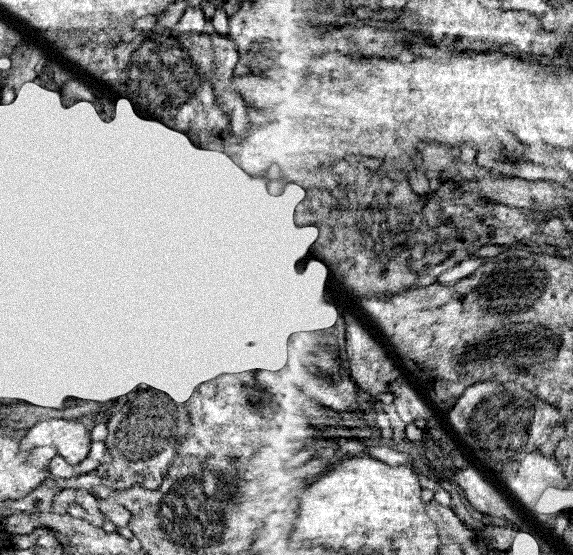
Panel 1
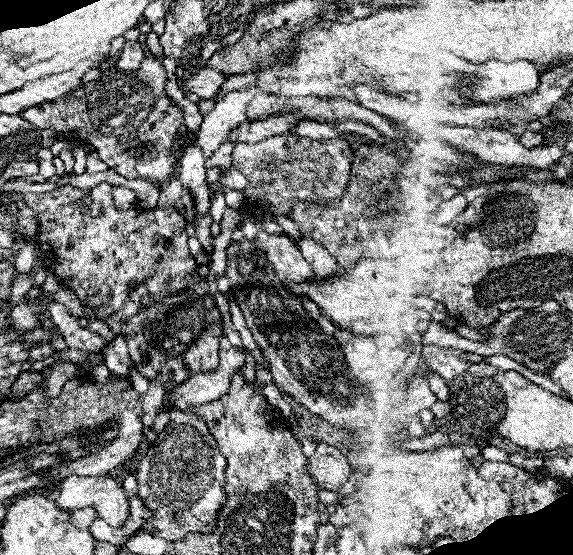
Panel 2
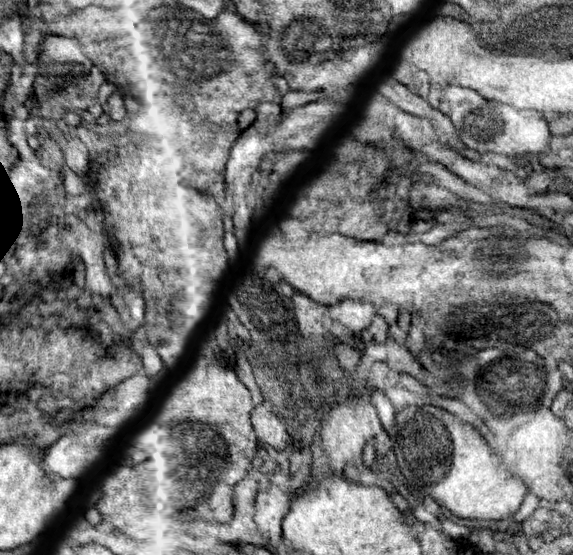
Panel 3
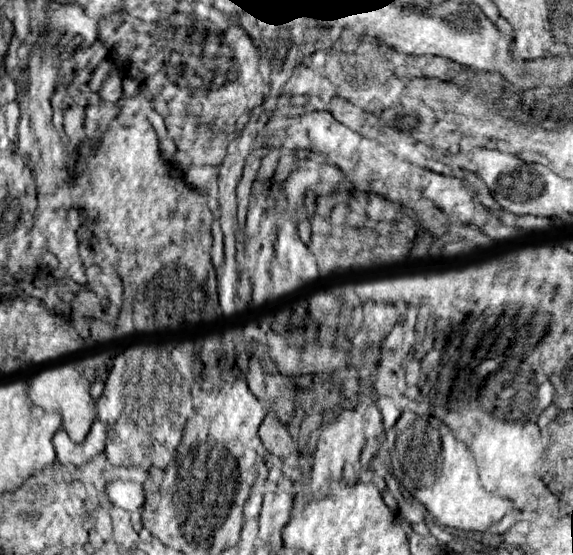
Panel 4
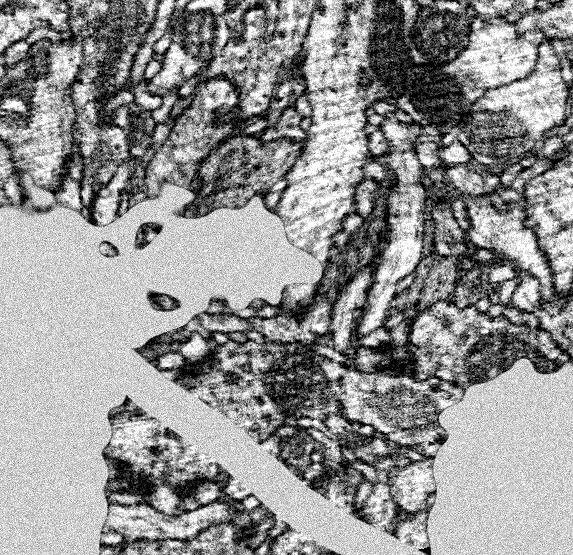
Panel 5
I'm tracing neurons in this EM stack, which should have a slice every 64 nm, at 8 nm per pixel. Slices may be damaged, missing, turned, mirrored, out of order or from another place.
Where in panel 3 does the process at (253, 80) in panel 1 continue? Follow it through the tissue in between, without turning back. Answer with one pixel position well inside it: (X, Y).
(313, 78)

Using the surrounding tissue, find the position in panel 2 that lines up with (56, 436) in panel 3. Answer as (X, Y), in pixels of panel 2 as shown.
(68, 472)

